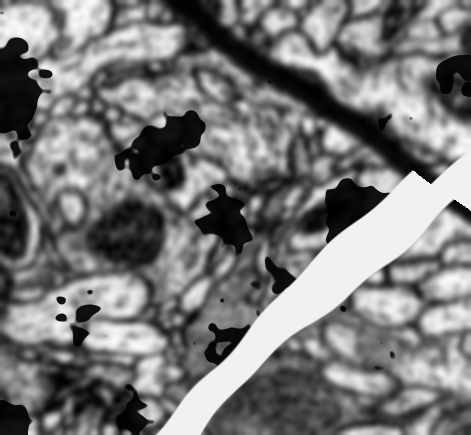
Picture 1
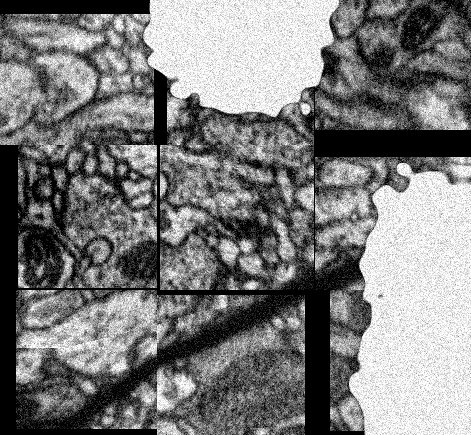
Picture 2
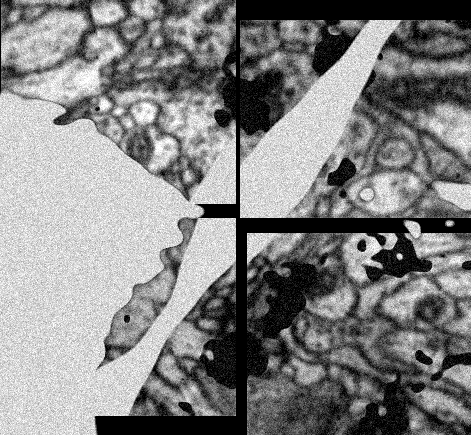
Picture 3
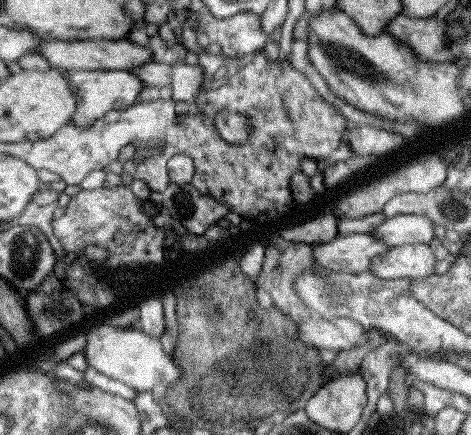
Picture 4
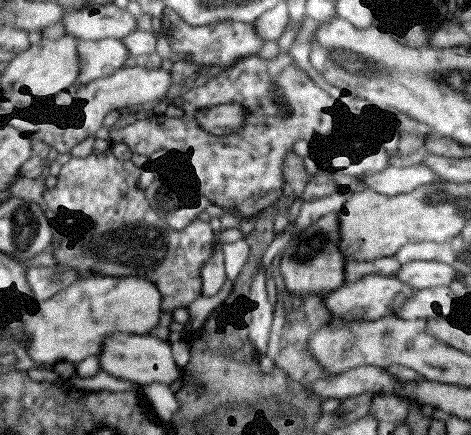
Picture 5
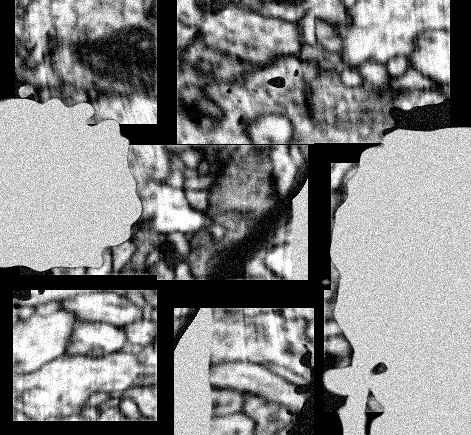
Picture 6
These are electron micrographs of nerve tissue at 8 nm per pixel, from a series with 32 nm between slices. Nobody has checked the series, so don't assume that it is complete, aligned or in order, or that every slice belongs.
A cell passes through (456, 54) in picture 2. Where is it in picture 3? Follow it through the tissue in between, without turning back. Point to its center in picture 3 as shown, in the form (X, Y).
(438, 45)

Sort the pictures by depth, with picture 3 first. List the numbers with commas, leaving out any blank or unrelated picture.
3, 6, 5, 4, 1, 2

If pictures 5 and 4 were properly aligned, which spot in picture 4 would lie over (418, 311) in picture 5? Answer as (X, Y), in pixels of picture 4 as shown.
(401, 270)

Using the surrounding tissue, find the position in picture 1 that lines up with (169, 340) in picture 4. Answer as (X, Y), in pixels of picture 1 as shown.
(173, 355)

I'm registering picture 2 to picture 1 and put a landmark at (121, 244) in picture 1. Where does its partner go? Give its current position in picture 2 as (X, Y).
(137, 265)

